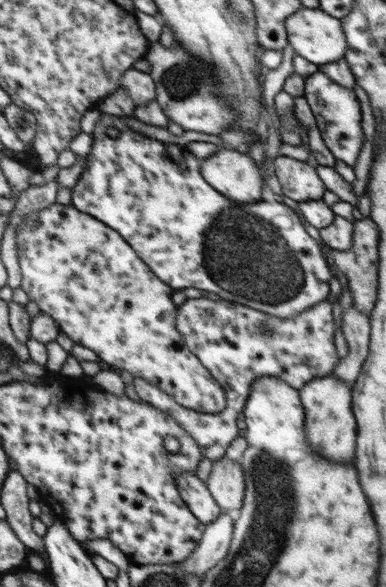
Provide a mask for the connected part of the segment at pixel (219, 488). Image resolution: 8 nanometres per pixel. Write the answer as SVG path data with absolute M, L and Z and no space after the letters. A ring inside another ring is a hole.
M226 457L213 460L208 480L209 492L220 509L235 514L240 511L245 496L245 475L242 466Z

